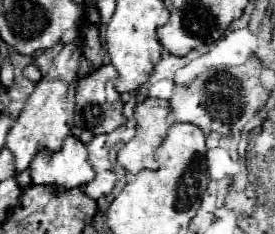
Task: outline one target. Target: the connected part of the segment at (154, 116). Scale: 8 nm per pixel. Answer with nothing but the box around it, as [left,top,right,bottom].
[117,98,169,174]

